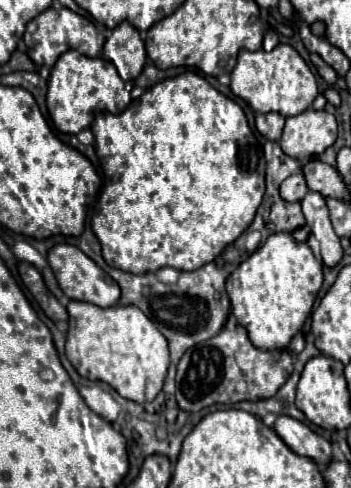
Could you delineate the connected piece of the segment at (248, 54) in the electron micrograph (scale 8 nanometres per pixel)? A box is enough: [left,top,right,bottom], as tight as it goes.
[231,45,319,117]

